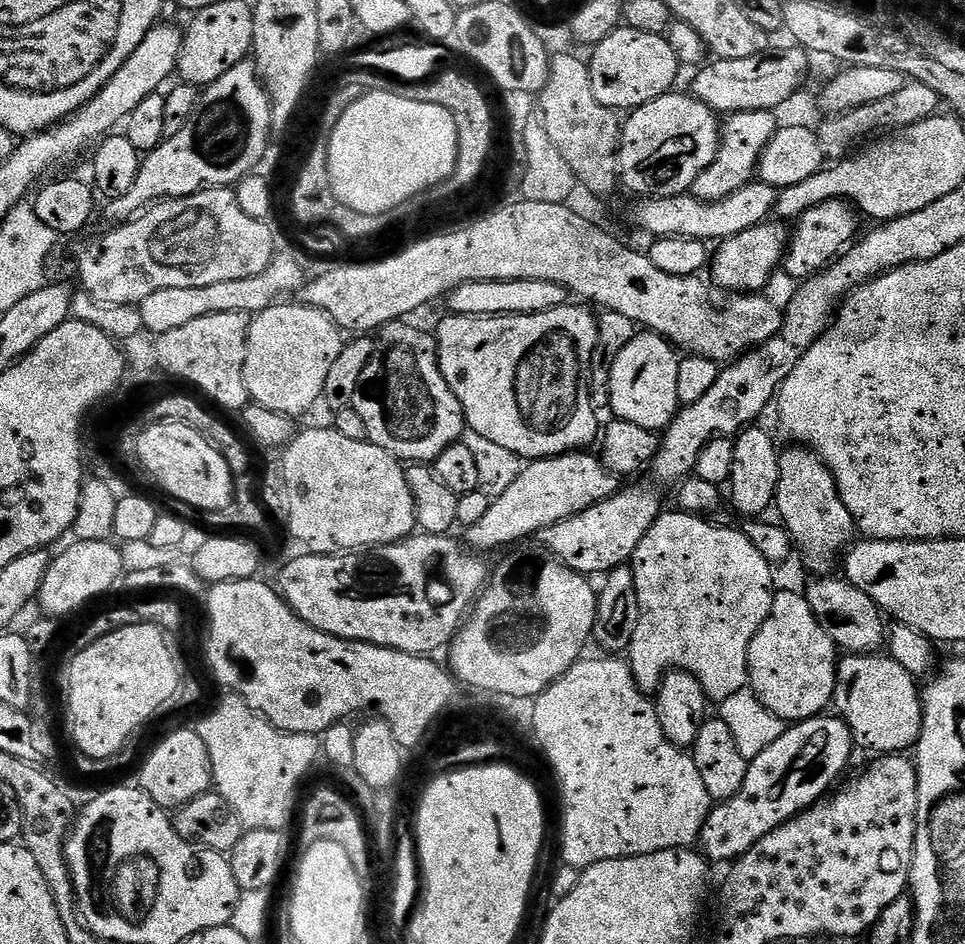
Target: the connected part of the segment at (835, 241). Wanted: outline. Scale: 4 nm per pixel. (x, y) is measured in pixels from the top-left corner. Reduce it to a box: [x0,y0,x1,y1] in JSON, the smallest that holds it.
[782,200,857,282]

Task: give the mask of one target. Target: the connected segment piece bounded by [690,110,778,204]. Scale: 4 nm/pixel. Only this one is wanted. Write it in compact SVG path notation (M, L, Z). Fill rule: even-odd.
M766 110L731 113L722 124L718 154L714 162L710 162L710 166L706 166L706 170L702 170L698 178L694 178L694 186L690 189L691 195L696 195L697 201L713 204L715 200L734 194L734 190L753 183L760 166L760 156L772 140L772 135L776 133L776 116L775 111Z

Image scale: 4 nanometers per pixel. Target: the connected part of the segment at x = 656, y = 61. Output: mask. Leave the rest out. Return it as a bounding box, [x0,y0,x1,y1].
[586,26,682,110]

